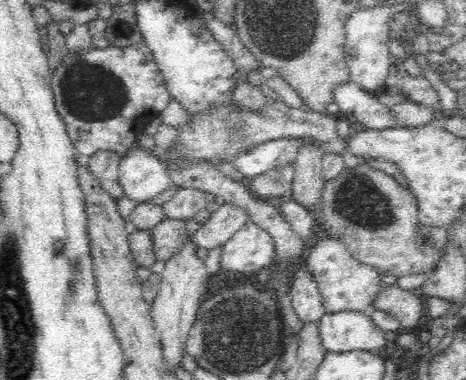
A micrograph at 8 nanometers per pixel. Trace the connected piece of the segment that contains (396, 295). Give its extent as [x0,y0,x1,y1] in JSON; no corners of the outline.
[371,283,427,328]

